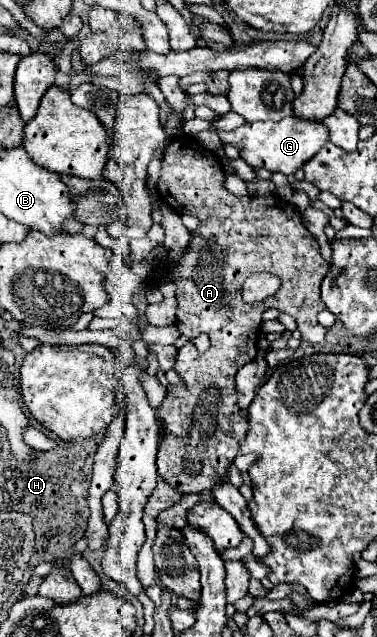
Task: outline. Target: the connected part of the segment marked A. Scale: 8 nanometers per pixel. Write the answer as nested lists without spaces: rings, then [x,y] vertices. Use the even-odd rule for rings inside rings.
[[[180,135],[174,137],[168,143],[168,149],[164,149],[162,157],[162,171],[158,181],[158,195],[164,203],[168,203],[176,213],[180,215],[194,215],[200,219],[196,227],[196,237],[190,241],[188,249],[164,265],[164,269],[154,271],[148,279],[150,285],[162,285],[166,281],[172,281],[176,285],[176,299],[178,299],[178,311],[176,311],[176,327],[186,337],[198,337],[200,333],[206,333],[210,337],[210,349],[206,353],[198,353],[194,343],[188,341],[182,349],[176,353],[176,365],[174,371],[180,375],[182,385],[168,385],[166,399],[158,407],[158,419],[164,423],[164,431],[158,445],[156,465],[158,475],[172,485],[178,493],[202,493],[210,491],[216,481],[226,477],[228,465],[234,461],[234,457],[240,453],[240,441],[246,435],[248,421],[242,415],[240,407],[236,405],[236,387],[234,387],[234,375],[240,367],[244,367],[248,361],[252,361],[258,353],[256,347],[256,335],[258,335],[258,323],[262,321],[262,313],[270,307],[278,309],[280,313],[288,313],[296,319],[298,329],[302,333],[302,341],[320,345],[324,341],[326,329],[318,325],[316,315],[324,309],[324,303],[320,301],[320,283],[326,277],[330,263],[326,263],[320,255],[320,245],[314,239],[314,235],[306,229],[302,215],[286,203],[282,197],[236,197],[224,189],[224,169],[222,163],[212,157],[214,153],[204,149],[192,135]],[[256,271],[268,271],[276,277],[280,277],[282,285],[276,291],[276,295],[260,301],[260,303],[246,303],[242,299],[242,285],[244,281],[256,273]]]

